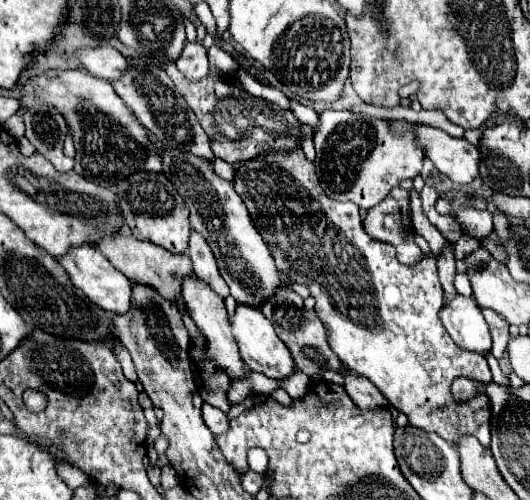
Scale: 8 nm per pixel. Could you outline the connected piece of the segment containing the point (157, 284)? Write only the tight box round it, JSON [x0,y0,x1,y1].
[96,234,194,304]

